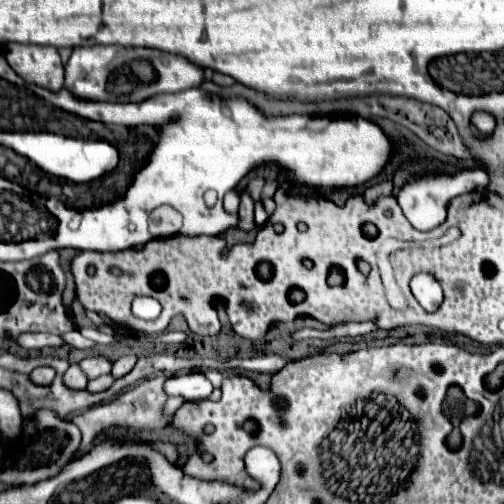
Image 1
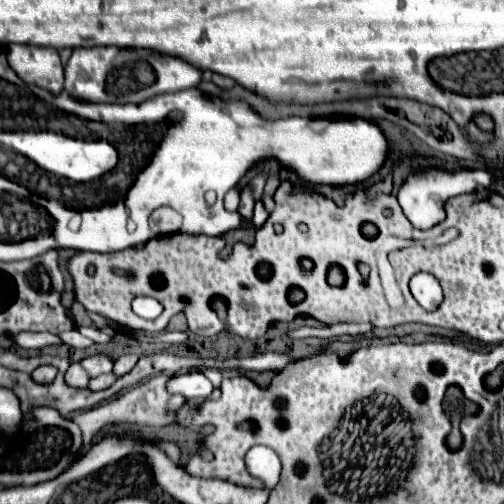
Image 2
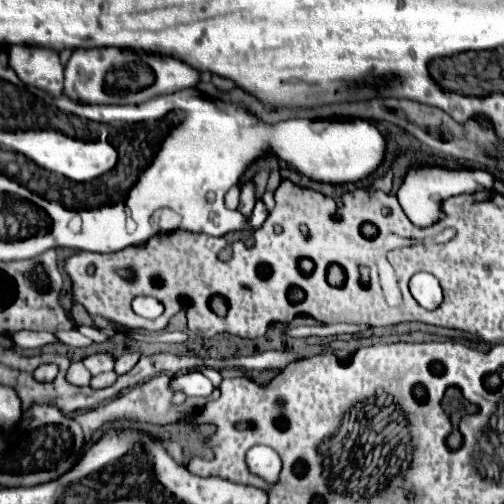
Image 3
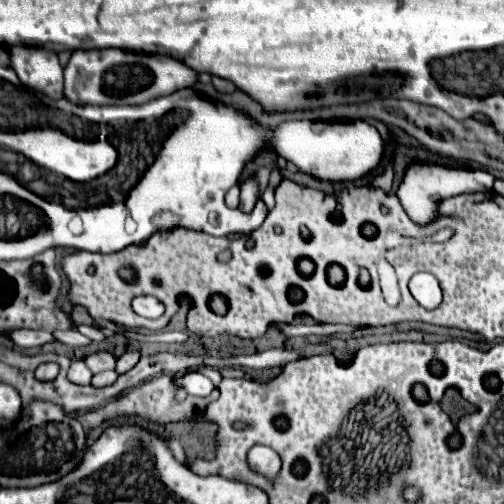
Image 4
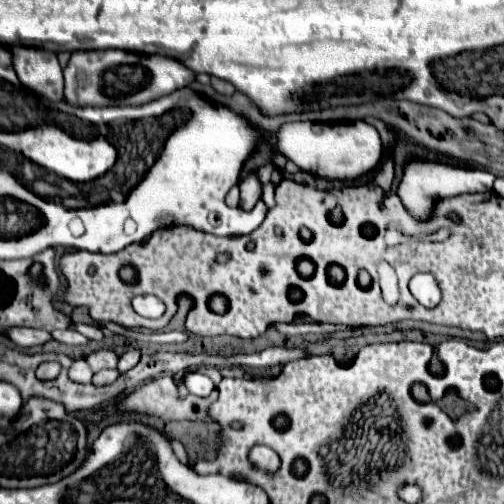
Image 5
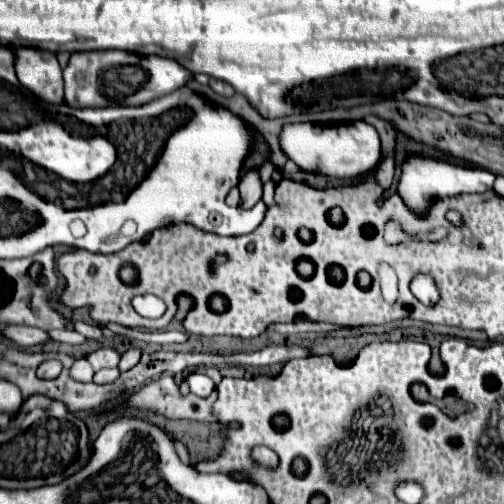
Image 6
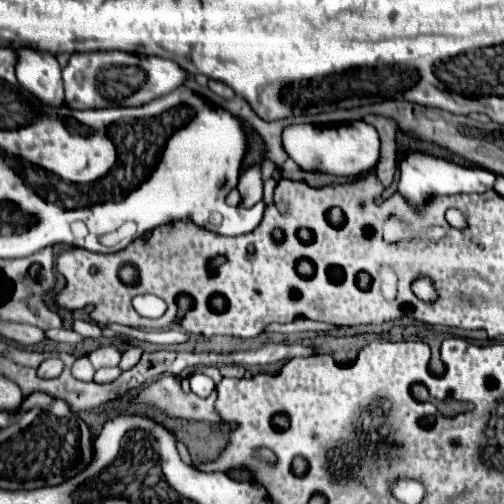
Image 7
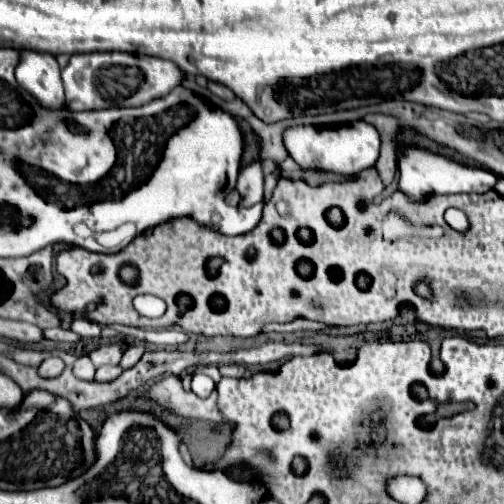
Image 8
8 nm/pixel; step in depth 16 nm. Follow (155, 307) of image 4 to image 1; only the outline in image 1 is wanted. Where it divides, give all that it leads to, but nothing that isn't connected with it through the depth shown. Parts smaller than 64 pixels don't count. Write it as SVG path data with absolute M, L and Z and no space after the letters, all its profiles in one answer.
M142 296L142 298L136 298L136 300L132 302L132 312L134 312L138 318L154 320L154 318L158 318L158 316L160 316L162 306L160 306L160 302L158 302L158 300Z

